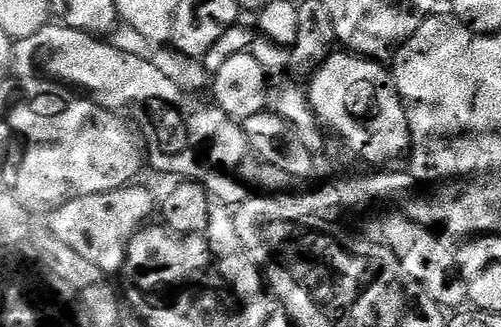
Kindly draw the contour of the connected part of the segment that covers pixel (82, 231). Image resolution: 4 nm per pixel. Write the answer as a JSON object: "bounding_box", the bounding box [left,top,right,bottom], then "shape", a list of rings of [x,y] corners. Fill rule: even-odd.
{"bounding_box":[48,183,156,275],"shape":[[[139,183],[123,185],[120,189],[104,191],[96,195],[84,195],[80,199],[72,199],[49,214],[48,232],[56,235],[72,251],[88,259],[88,263],[100,267],[107,275],[121,274],[126,262],[126,252],[132,240],[156,213],[156,197],[150,189]]]}

